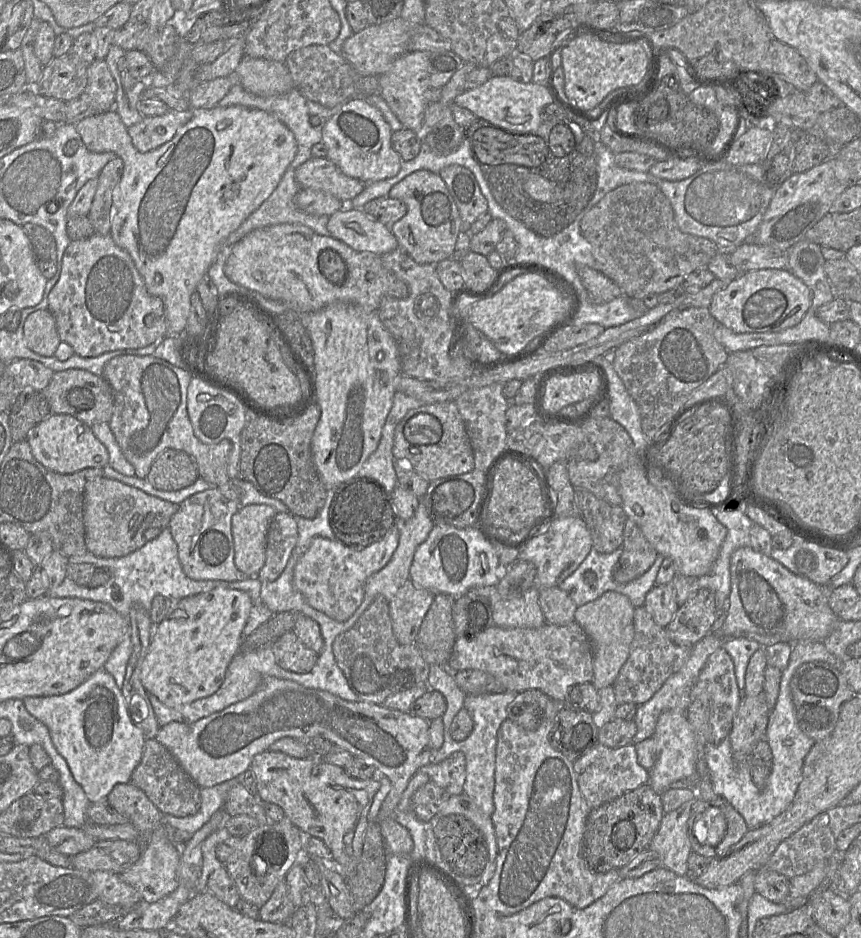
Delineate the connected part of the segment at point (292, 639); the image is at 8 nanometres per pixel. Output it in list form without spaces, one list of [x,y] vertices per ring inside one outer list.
[[[293,630],[279,637],[272,651],[279,667],[298,674],[311,672],[318,659],[318,654],[306,647]]]

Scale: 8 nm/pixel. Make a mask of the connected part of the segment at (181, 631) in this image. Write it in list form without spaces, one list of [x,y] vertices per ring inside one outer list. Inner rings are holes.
[[[221,587],[176,600],[166,618],[154,627],[140,673],[140,680],[146,692],[156,696],[169,708],[190,704],[216,693],[225,679],[229,664],[241,651],[242,632],[254,603],[244,591]]]

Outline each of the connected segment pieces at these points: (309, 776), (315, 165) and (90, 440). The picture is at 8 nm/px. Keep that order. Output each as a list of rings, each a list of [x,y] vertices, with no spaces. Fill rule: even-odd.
[[[269,750],[254,756],[249,769],[256,778],[259,800],[280,806],[285,812],[286,821],[297,827],[305,837],[313,836],[326,844],[345,879],[353,875],[362,855],[364,834],[369,824],[368,813],[380,788],[379,779],[359,780],[351,777],[344,768],[318,757],[300,759]]]
[[[311,157],[295,170],[295,180],[301,189],[321,190],[341,201],[351,201],[366,183],[349,177],[326,157]]]
[[[51,413],[29,430],[26,440],[34,458],[47,469],[60,474],[73,474],[86,468],[104,468],[108,465],[108,451],[96,438],[92,427],[69,414]]]

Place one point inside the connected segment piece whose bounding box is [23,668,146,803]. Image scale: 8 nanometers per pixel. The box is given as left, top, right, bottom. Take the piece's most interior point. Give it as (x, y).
(90, 727)

